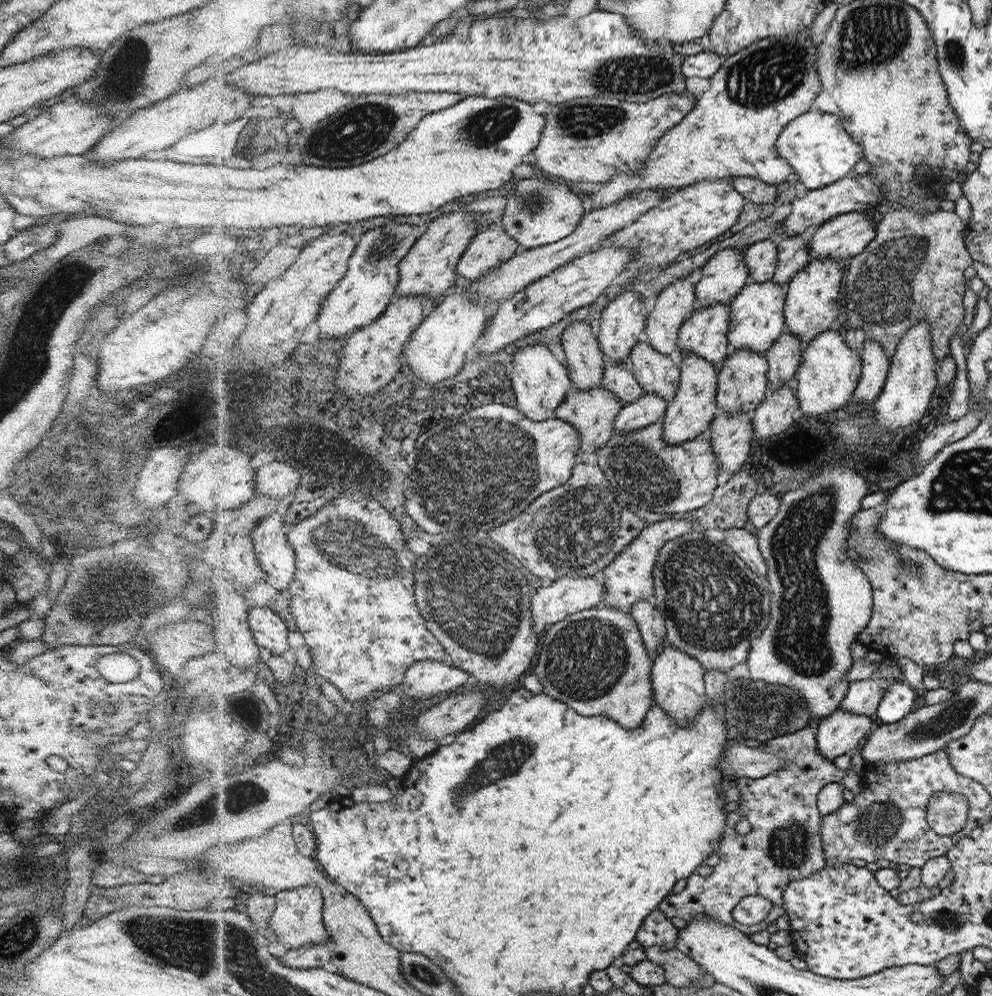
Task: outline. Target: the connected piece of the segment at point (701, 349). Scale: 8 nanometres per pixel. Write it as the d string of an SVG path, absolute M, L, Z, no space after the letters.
M714 303L707 307L698 306L680 328L678 352L692 351L712 364L722 364L731 353L728 338L730 324L730 305Z

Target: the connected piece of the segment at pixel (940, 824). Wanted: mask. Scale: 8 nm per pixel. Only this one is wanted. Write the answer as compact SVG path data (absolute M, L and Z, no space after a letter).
M936 792L927 807L927 820L940 836L954 836L966 824L969 802L954 792Z

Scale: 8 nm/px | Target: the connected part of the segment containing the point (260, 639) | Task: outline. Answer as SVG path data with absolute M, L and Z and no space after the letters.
M268 606L250 610L249 623L258 645L272 653L282 656L290 649L290 630L282 616Z

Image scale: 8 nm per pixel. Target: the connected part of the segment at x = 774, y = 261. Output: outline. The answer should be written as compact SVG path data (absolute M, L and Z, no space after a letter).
M773 240L756 241L744 251L750 281L766 282L775 275L779 262L778 244Z

